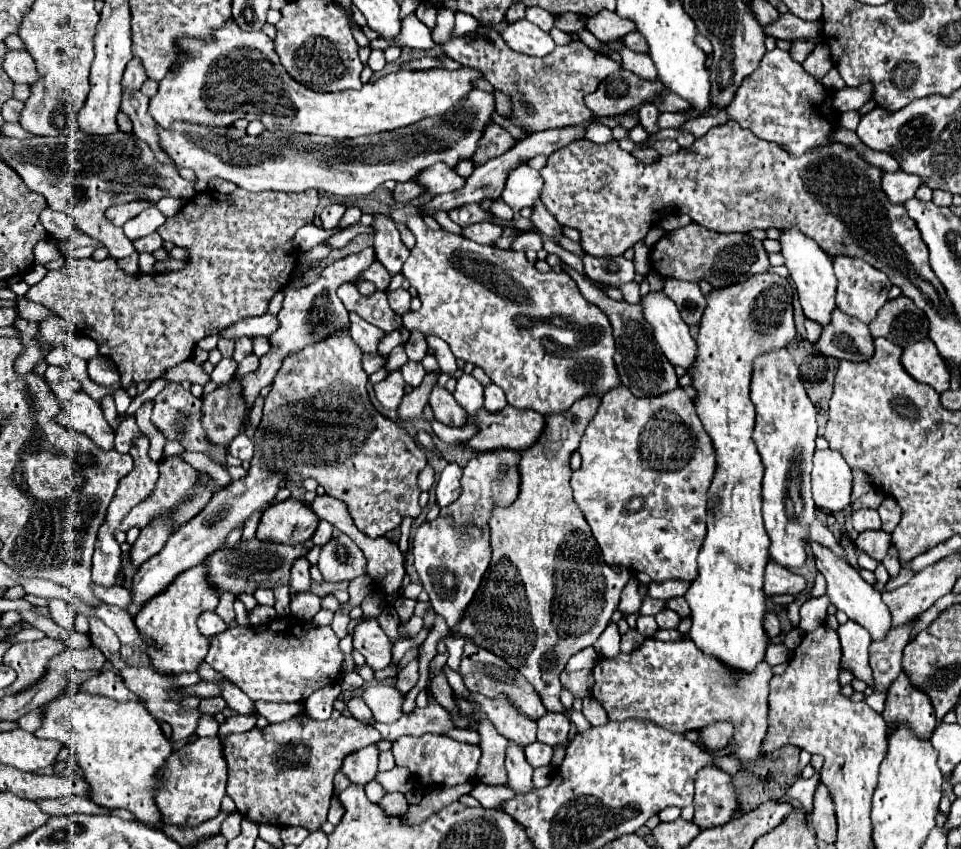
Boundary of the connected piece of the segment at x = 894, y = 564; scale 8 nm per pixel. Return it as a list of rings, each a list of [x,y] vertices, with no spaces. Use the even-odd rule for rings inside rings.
[[[890,548],[890,550],[888,550],[886,558],[884,558],[880,564],[884,564],[884,566],[886,566],[886,570],[888,570],[888,574],[890,574],[892,578],[896,578],[896,576],[898,576],[898,572],[900,572],[900,562],[898,562],[898,558],[894,556],[894,548]]]

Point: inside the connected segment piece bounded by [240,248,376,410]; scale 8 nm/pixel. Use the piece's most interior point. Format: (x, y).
(308, 314)

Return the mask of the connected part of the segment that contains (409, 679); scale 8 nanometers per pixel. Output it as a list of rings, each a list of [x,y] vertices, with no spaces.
[[[416,656],[414,660],[410,660],[404,668],[400,668],[398,670],[398,682],[396,682],[396,688],[402,692],[402,694],[406,694],[408,690],[412,690],[414,686],[416,686],[416,682],[418,682],[418,678],[420,678],[420,672],[418,672],[418,658],[420,656]]]

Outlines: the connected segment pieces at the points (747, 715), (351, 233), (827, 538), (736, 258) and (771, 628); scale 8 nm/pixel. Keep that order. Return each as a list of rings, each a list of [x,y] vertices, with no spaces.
[[[646,638],[630,654],[600,658],[592,674],[594,674],[592,696],[604,706],[604,710],[608,712],[608,718],[614,722],[624,722],[628,718],[650,720],[656,726],[670,732],[678,732],[678,734],[686,730],[698,730],[714,722],[730,722],[734,726],[732,742],[736,746],[730,758],[740,760],[744,770],[754,772],[756,766],[760,766],[760,762],[766,756],[762,752],[762,742],[766,738],[766,728],[768,728],[770,678],[774,676],[772,666],[766,660],[758,664],[758,670],[754,670],[754,674],[742,674],[742,678],[734,678],[734,674],[730,674],[730,670],[726,670],[726,666],[722,666],[718,658],[706,658],[706,654],[702,654],[702,650],[698,650],[698,646],[694,646],[692,640],[662,642],[656,638]]]
[[[352,226],[352,228],[346,228],[346,230],[342,230],[342,232],[338,232],[338,234],[332,234],[330,238],[326,238],[326,244],[330,246],[330,248],[342,248],[342,246],[346,246],[354,236],[358,236],[358,234],[374,234],[375,230],[372,226]]]
[[[814,520],[810,524],[810,538],[830,550],[834,550],[834,554],[838,554],[842,560],[846,560],[846,550],[840,546],[840,542],[834,538],[834,534],[820,522],[820,520]]]
[[[688,224],[684,228],[666,232],[654,246],[650,254],[652,266],[658,274],[678,280],[708,280],[712,286],[730,286],[746,280],[758,272],[766,272],[770,262],[760,240],[752,240],[748,234],[720,234],[700,224]]]
[[[766,612],[764,616],[764,630],[768,634],[768,638],[774,638],[780,634],[780,622],[778,622],[778,612]]]

